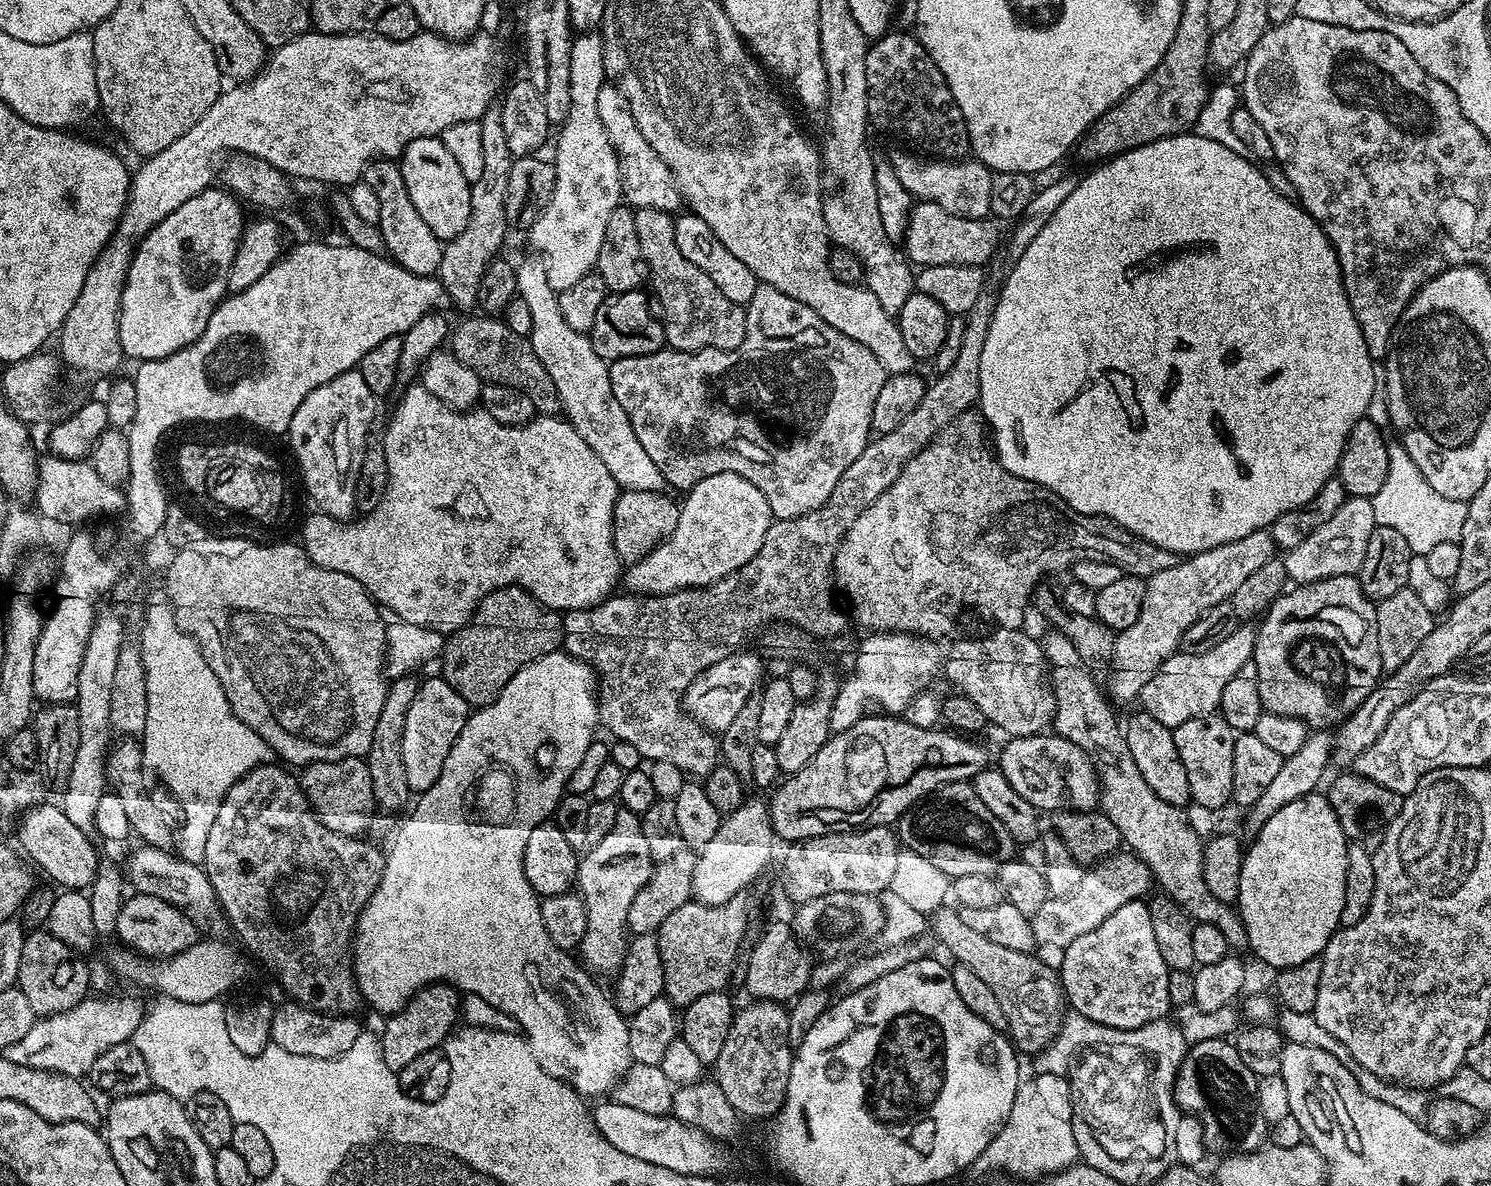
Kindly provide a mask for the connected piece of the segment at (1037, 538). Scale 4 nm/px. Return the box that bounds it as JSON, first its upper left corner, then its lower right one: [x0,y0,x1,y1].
[832,410,1182,638]

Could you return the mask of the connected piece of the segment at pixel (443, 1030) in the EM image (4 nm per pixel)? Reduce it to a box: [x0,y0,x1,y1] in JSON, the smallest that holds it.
[379,984,460,1074]

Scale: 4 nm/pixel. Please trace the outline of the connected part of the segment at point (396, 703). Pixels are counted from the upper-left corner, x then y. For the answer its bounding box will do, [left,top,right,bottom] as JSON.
[366,674,417,812]

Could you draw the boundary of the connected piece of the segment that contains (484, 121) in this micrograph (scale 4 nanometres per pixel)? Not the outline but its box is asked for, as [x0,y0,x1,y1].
[438,106,514,308]

